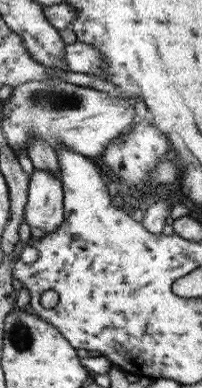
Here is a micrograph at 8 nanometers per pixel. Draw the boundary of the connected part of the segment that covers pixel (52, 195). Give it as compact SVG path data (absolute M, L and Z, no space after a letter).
M33 169L27 182L27 200L23 217L29 227L51 232L63 220L63 191L60 178L39 169Z

